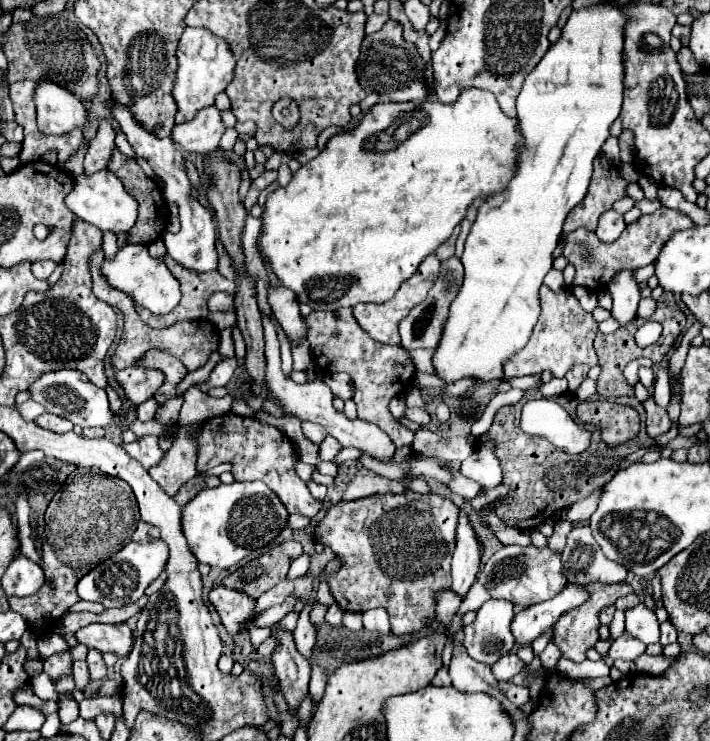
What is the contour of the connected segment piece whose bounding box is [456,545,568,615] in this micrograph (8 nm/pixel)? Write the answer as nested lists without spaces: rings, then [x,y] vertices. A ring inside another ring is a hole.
[[[508,545],[508,547],[502,547],[500,551],[496,551],[486,561],[486,565],[482,567],[482,571],[478,573],[476,583],[470,589],[470,595],[466,597],[466,601],[462,601],[462,605],[456,611],[456,615],[464,615],[466,611],[478,611],[480,605],[486,603],[488,599],[506,599],[516,609],[518,607],[536,605],[536,603],[548,601],[554,595],[558,595],[564,589],[566,583],[568,581],[566,581],[564,571],[562,571],[560,553],[552,551],[548,545],[546,547]]]

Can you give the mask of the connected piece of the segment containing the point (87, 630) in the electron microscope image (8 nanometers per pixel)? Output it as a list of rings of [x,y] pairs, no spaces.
[[[92,623],[78,629],[74,637],[78,639],[78,643],[84,643],[86,647],[94,647],[100,653],[116,653],[118,657],[126,657],[132,649],[132,631],[126,623]]]

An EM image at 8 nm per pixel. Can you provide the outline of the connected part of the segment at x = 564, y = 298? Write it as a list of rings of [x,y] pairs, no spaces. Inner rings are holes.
[[[546,285],[540,289],[540,303],[542,303],[542,315],[536,323],[536,329],[528,341],[528,345],[512,357],[504,365],[504,379],[510,381],[512,377],[522,375],[536,375],[542,371],[552,371],[554,377],[564,377],[568,369],[572,369],[576,363],[584,365],[596,365],[596,351],[592,347],[592,341],[598,333],[598,323],[592,315],[584,313],[578,299],[572,295],[572,287],[564,289],[564,293],[554,293]]]

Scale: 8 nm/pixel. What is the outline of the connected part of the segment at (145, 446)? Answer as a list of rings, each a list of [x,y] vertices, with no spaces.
[[[154,435],[142,437],[140,441],[134,441],[134,443],[120,443],[120,447],[128,451],[134,459],[138,459],[146,469],[154,467],[164,457],[164,451],[158,445],[158,437]]]

